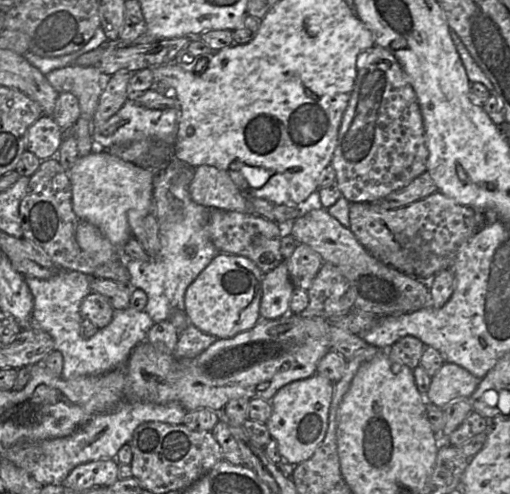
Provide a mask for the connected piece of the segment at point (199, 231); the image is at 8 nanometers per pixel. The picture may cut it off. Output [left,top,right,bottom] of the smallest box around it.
[126,155,219,323]

